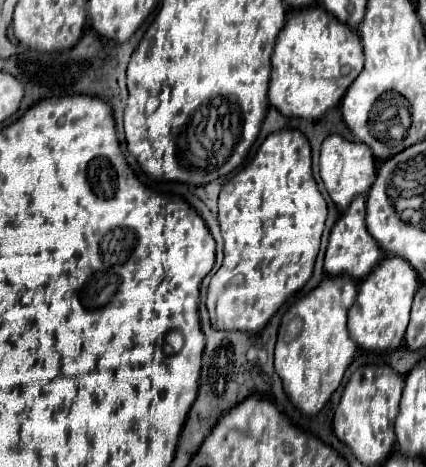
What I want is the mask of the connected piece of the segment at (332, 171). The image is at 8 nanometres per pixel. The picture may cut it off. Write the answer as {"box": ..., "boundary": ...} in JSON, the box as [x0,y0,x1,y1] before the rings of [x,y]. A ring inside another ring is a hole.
{"box":[321,135,377,211],"boundary":[[[329,135],[323,145],[321,145],[321,179],[323,185],[329,193],[329,197],[333,199],[333,203],[337,205],[337,209],[345,211],[349,207],[349,203],[353,201],[353,197],[357,195],[365,195],[371,189],[371,183],[375,181],[375,173],[377,173],[377,163],[375,157],[371,153],[371,149],[361,143],[361,141],[345,141],[341,135]]]}

